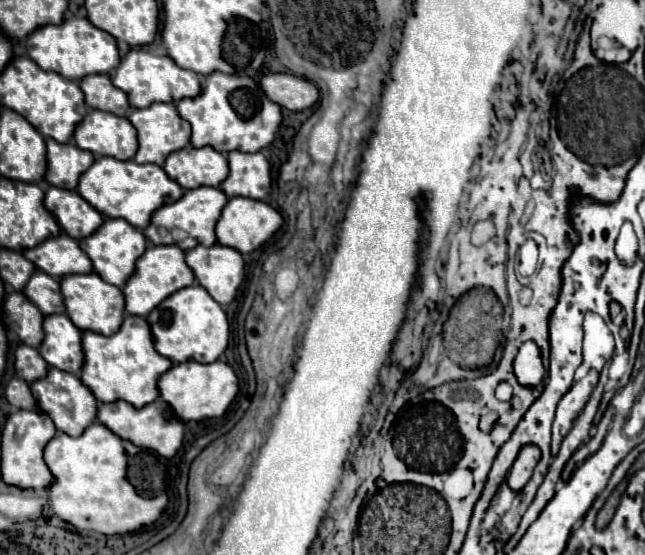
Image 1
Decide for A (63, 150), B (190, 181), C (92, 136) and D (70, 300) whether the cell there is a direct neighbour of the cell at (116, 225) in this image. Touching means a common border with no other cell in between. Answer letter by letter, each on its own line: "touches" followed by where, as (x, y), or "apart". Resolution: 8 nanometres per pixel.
A: apart
B: apart
C: apart
D: touches (104, 279)

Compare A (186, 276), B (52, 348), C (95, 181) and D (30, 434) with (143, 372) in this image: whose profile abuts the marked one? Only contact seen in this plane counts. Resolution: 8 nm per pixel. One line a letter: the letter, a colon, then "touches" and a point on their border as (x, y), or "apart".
A: touches (135, 315)
B: touches (82, 353)
C: apart
D: apart

